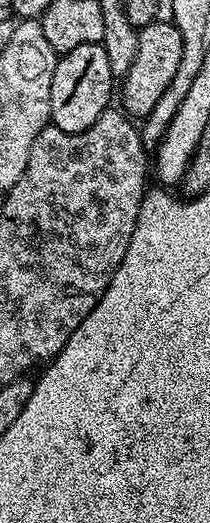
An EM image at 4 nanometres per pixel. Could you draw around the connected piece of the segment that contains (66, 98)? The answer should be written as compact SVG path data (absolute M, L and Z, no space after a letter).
M82 44L77 50L62 53L56 59L51 91L51 124L66 132L80 132L105 111L111 100L111 63L102 44Z

